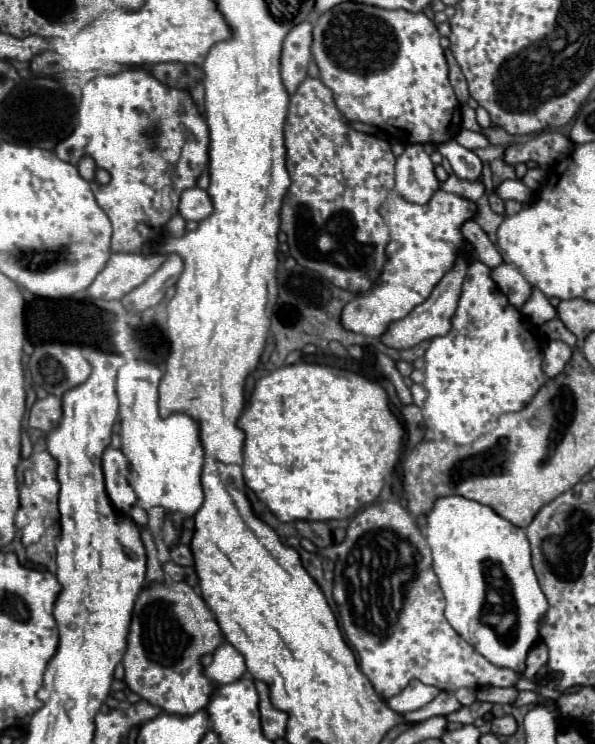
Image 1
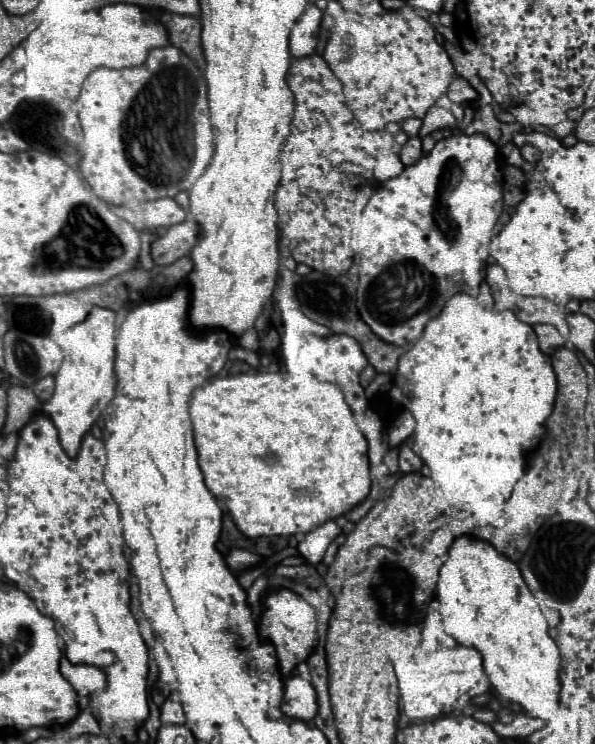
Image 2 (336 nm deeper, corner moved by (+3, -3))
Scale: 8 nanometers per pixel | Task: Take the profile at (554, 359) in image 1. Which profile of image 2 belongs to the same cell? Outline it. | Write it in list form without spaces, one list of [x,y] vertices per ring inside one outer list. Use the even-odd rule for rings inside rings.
[[[533,325],[533,331],[537,333],[541,351],[545,355],[551,355],[557,347],[565,345],[565,339],[559,335],[559,331],[553,325]]]

